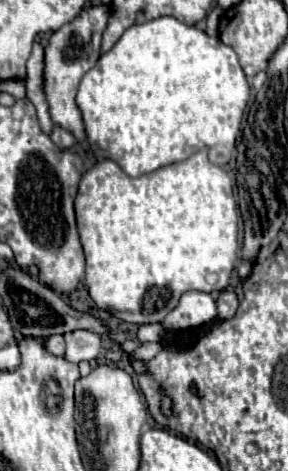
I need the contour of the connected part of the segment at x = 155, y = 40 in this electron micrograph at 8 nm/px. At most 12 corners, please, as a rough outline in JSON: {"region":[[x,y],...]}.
{"region":[[174,17],[80,83],[88,145],[140,177],[230,161],[250,85]]}

